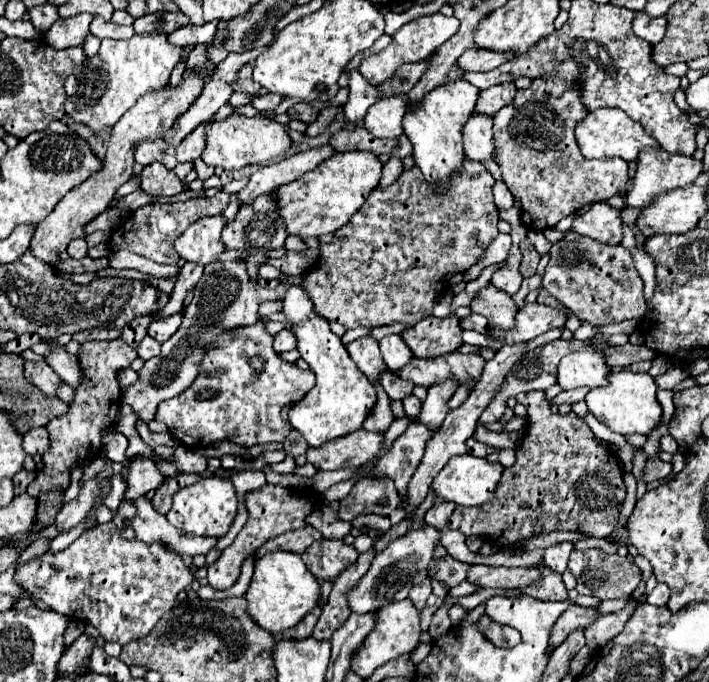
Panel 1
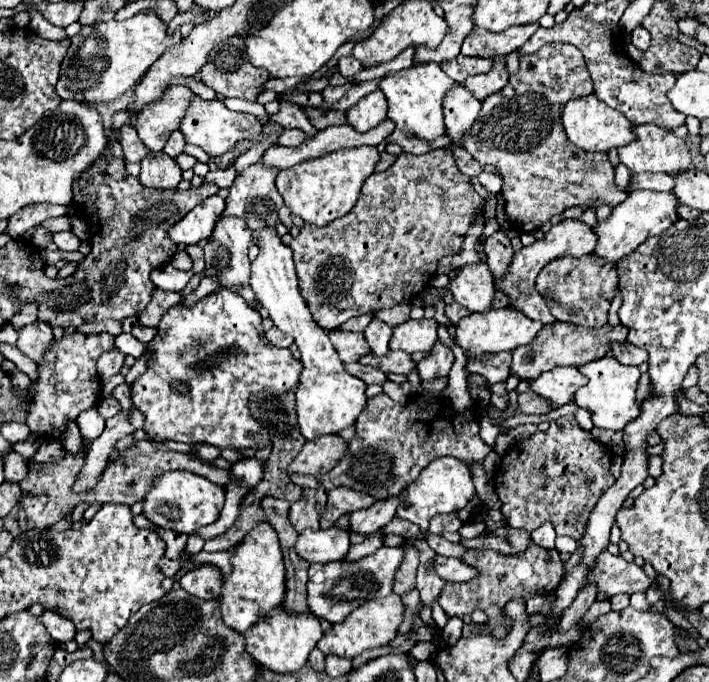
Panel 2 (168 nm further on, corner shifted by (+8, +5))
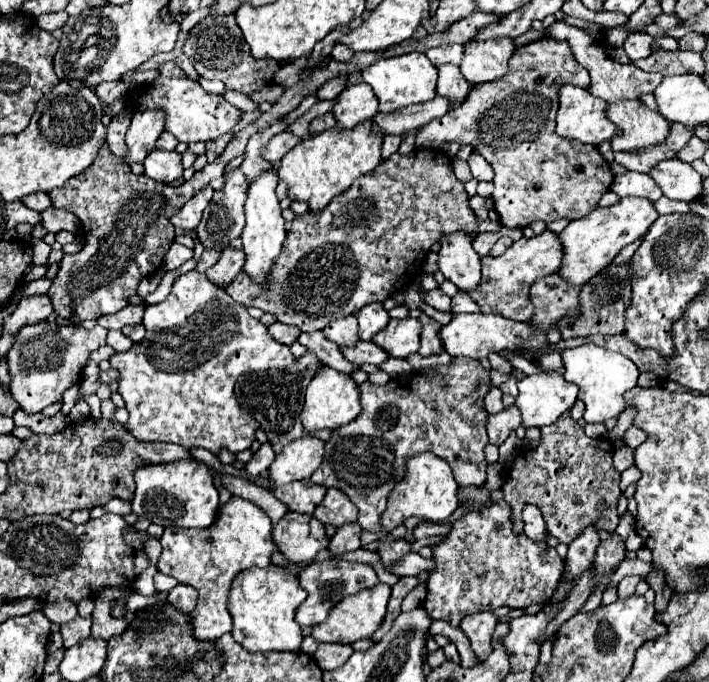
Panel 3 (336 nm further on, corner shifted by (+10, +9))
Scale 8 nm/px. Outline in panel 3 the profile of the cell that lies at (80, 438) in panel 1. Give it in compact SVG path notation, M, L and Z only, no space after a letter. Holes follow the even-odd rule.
M48 321L22 327L16 343L8 351L12 397L26 413L40 413L44 407L60 403L64 391L82 381L82 371L88 363L88 355L100 345L106 345L106 333L108 331L100 325L96 325L94 329L82 329L50 325Z

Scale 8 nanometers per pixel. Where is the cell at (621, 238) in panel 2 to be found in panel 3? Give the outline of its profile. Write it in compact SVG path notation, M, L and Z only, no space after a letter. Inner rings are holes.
M622 197L616 205L608 209L594 209L586 217L574 219L562 233L560 241L564 245L564 259L560 265L560 273L572 285L584 285L588 279L598 275L604 267L612 263L612 259L620 253L622 247L646 235L650 225L660 217L654 203L646 197Z

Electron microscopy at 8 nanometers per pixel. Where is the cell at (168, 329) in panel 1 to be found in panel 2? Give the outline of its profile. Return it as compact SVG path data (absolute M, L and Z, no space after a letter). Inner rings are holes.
M134 327L132 329L132 335L138 341L142 341L142 343L150 343L156 337L156 329L152 329L152 327Z

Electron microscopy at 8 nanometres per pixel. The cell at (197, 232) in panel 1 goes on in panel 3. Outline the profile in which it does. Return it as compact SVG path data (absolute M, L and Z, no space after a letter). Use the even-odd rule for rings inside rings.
M206 185L200 193L196 193L176 215L170 217L170 223L174 227L180 227L184 231L194 231L202 219L202 213L206 209L206 205L212 201L214 197L214 189L210 185Z

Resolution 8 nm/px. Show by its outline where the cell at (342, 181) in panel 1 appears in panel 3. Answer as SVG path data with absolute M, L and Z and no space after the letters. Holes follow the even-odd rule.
M370 121L354 129L326 129L310 141L300 141L280 161L278 177L288 185L290 201L306 201L310 211L322 211L336 195L348 191L352 183L380 165L382 137L370 133Z

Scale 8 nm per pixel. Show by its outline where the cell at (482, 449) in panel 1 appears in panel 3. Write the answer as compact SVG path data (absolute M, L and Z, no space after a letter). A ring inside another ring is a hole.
M458 357L450 367L436 367L436 377L424 377L424 375L412 375L410 387L400 385L396 379L392 379L388 385L378 387L370 381L360 385L360 401L362 401L362 413L350 421L348 425L342 425L334 429L332 437L326 441L326 455L322 465L312 473L312 483L324 485L324 487L336 487L344 491L352 503L360 509L358 523L362 529L372 533L382 533L382 513L386 509L386 499L394 485L402 481L406 475L406 461L414 455L420 455L424 451L432 451L440 459L448 461L448 465L454 471L454 477L460 487L482 487L486 479L486 459L484 459L484 447L488 443L486 435L486 409L484 409L484 395L490 389L492 381L488 371L480 365L480 361L470 361L468 357Z

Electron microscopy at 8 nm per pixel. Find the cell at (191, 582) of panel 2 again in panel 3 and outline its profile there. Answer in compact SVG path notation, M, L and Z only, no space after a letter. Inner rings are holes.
M178 583L170 593L168 593L168 601L178 605L178 609L184 609L186 613L190 613L190 609L196 607L198 601L198 591L192 585L186 583Z

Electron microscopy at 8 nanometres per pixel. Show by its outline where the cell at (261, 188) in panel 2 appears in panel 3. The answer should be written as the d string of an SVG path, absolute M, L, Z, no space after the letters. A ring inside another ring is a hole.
M278 119L274 125L270 125L268 129L264 129L262 133L256 133L254 137L250 137L246 151L244 151L244 161L240 165L240 171L246 175L246 183L252 185L256 181L256 177L260 177L266 171L272 171L274 165L262 157L262 149L268 145L268 141L276 135L282 133L286 129L286 123L282 119Z

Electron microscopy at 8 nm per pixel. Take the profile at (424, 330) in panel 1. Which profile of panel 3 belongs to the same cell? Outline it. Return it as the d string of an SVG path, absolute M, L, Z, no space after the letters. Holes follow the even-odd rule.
M390 319L388 327L374 337L374 343L390 353L390 357L408 357L420 349L422 323L418 319Z

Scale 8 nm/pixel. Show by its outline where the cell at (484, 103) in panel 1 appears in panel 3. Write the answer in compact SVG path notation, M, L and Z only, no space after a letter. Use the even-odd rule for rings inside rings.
M512 39L468 43L464 47L466 57L460 65L460 71L470 85L494 81L508 73L508 59L514 53Z

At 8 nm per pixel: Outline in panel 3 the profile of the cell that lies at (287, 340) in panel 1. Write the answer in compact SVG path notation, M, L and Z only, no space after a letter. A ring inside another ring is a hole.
M278 321L274 325L270 325L268 331L278 343L284 343L284 345L292 345L300 335L300 329L296 325L286 325L286 323L278 323Z

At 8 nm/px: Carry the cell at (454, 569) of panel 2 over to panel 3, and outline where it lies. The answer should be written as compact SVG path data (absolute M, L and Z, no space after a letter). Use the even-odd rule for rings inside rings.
M408 553L408 557L402 557L402 561L398 561L398 565L394 565L394 569L390 569L394 575L402 577L402 575L420 575L420 573L432 573L436 569L436 561L434 557L424 559L420 553Z

